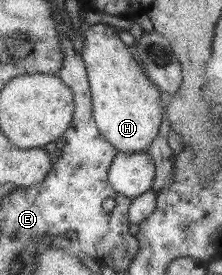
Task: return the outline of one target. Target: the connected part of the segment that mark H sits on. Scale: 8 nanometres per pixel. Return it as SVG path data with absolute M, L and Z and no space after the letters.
M97 24L84 33L85 43L80 54L90 82L92 114L102 138L118 152L146 152L159 137L159 126L163 122L161 93L147 79L132 48L119 39L117 32Z

